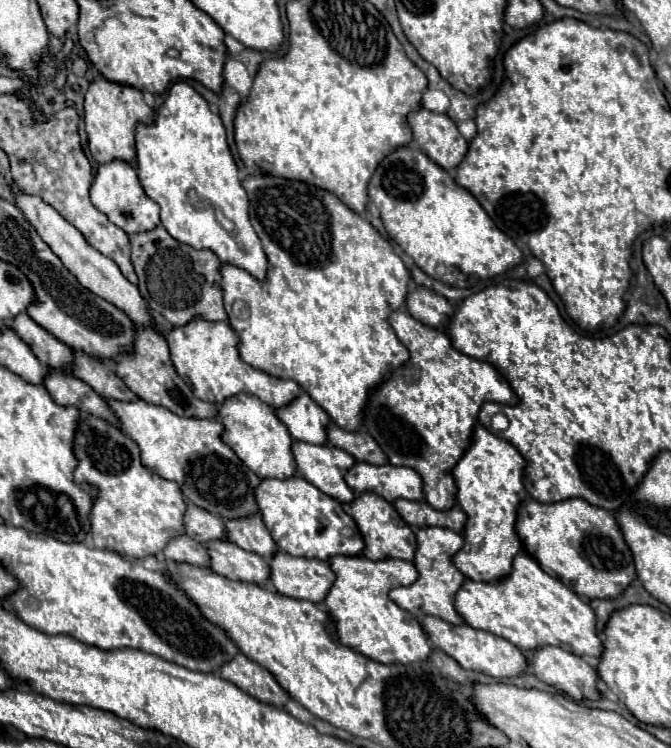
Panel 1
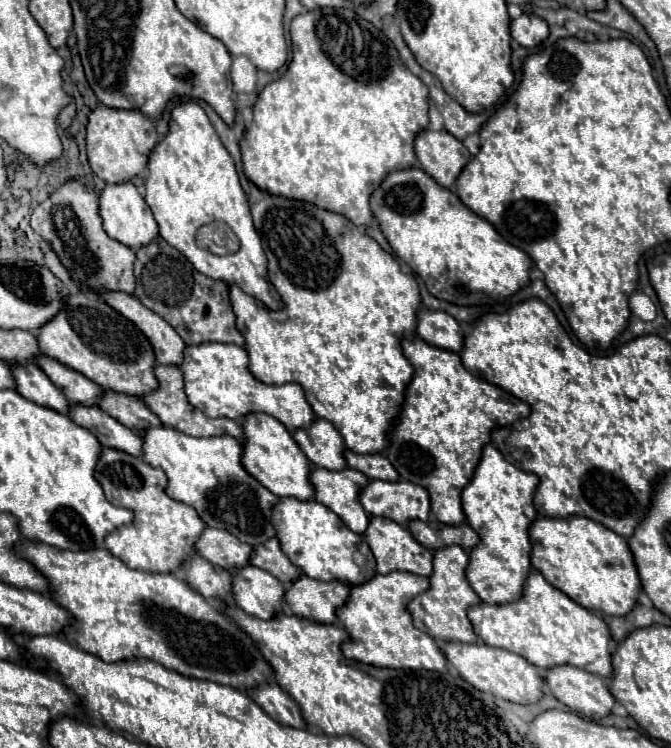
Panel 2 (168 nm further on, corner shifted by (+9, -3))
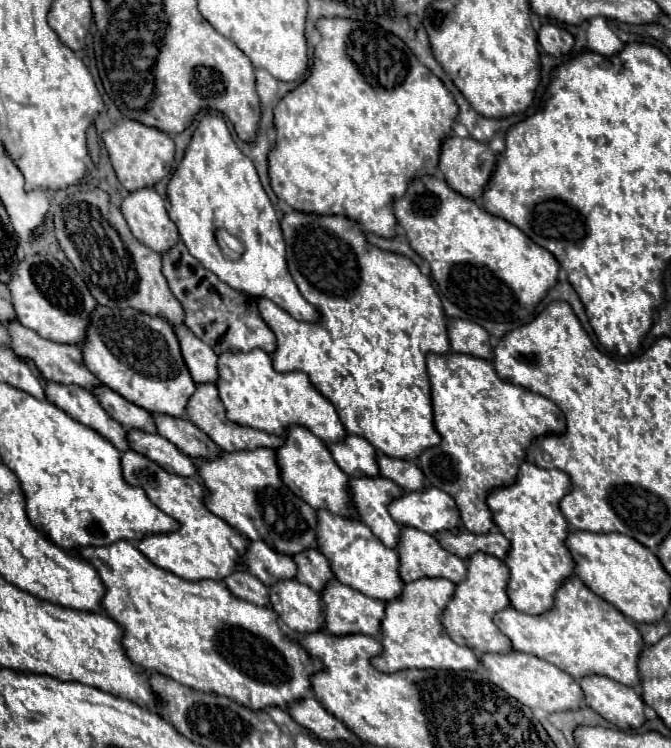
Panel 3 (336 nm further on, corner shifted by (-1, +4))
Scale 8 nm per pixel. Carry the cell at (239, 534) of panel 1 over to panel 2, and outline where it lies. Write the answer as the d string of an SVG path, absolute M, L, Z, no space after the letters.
M277 538L257 546L255 554L251 556L251 564L269 572L269 574L273 574L285 586L293 584L293 580L297 580L297 576L301 576L299 568L295 568L291 564L291 560L285 556L285 552L281 550L281 544L279 544Z

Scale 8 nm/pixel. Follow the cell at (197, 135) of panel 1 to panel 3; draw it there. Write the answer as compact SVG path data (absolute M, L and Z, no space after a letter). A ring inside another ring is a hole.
M207 113L199 121L181 163L167 183L167 203L167 213L177 225L179 237L189 253L223 283L253 297L269 297L299 321L317 319L315 307L303 299L287 271L285 243L277 213L259 183L251 159L235 145L223 117ZM219 227L225 227L243 241L245 251L241 259L229 261L221 255L215 241L215 229Z

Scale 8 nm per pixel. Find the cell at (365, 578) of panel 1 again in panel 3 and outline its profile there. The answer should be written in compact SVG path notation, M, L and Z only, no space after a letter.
M421 577L405 583L397 599L385 603L385 617L379 629L379 643L383 651L371 659L373 667L383 673L395 673L399 669L477 669L477 655L463 645L457 645L441 627L439 613L451 599L455 583L441 577Z

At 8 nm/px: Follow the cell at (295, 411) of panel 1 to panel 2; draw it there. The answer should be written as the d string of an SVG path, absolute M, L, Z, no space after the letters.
M317 418L309 430L295 430L293 438L315 466L335 472L347 468L347 460L343 456L345 442L327 420Z

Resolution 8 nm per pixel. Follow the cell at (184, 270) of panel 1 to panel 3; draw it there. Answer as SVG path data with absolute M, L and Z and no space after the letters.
M177 241L175 247L161 253L163 257L163 275L169 283L171 293L175 299L183 305L185 311L185 325L209 347L215 349L215 353L225 353L227 349L235 351L251 351L255 347L273 353L275 351L275 335L265 325L257 311L257 299L247 297L241 291L231 289L227 283L223 283L215 273L207 271L183 245L183 241Z

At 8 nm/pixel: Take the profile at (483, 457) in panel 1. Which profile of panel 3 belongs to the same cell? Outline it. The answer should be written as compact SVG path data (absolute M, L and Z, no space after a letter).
M523 461L515 483L489 489L487 493L493 523L511 543L503 561L509 567L507 597L517 611L537 615L551 609L557 587L573 573L573 561L565 547L567 521L559 509L559 501L569 491L569 485L569 477L563 471L549 471Z

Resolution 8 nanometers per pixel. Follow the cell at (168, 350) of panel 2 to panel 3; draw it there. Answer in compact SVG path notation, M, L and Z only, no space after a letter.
M175 325L173 331L177 335L183 361L187 365L193 381L195 383L199 383L199 381L215 383L217 355L213 353L213 349L209 345L205 345L187 325Z

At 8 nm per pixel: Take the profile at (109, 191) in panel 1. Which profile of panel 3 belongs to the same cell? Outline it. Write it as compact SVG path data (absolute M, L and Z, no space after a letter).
M153 187L131 191L121 203L121 213L135 239L157 253L171 249L171 245L179 241L177 227L167 215L165 199L159 197Z

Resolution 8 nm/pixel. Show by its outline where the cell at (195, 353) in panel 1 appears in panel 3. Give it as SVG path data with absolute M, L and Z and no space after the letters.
M253 349L249 353L225 351L219 355L217 371L219 371L219 379L215 385L219 391L219 401L223 403L227 417L231 417L231 421L235 421L239 425L263 429L263 431L275 433L275 435L285 435L287 425L297 423L297 425L307 427L311 433L315 433L319 439L323 439L327 443L333 443L333 441L339 441L345 437L345 427L341 425L341 421L335 413L335 407L313 387L309 377L305 373L275 373L271 357L263 349Z

